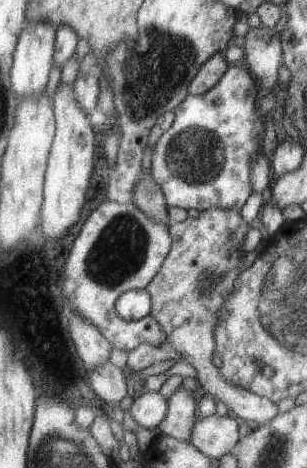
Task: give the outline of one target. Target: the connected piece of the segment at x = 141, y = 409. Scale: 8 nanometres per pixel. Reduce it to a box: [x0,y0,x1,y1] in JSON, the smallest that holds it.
[129,392,166,429]

